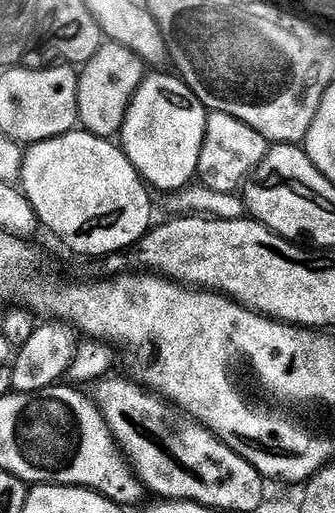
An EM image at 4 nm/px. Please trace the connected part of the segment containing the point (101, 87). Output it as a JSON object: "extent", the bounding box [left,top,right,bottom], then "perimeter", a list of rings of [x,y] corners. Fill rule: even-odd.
{"extent":[78,40,145,139],"perimeter":[[[107,40],[84,62],[79,76],[78,125],[99,138],[114,139],[122,131],[127,109],[145,77],[145,63],[129,48]]]}

